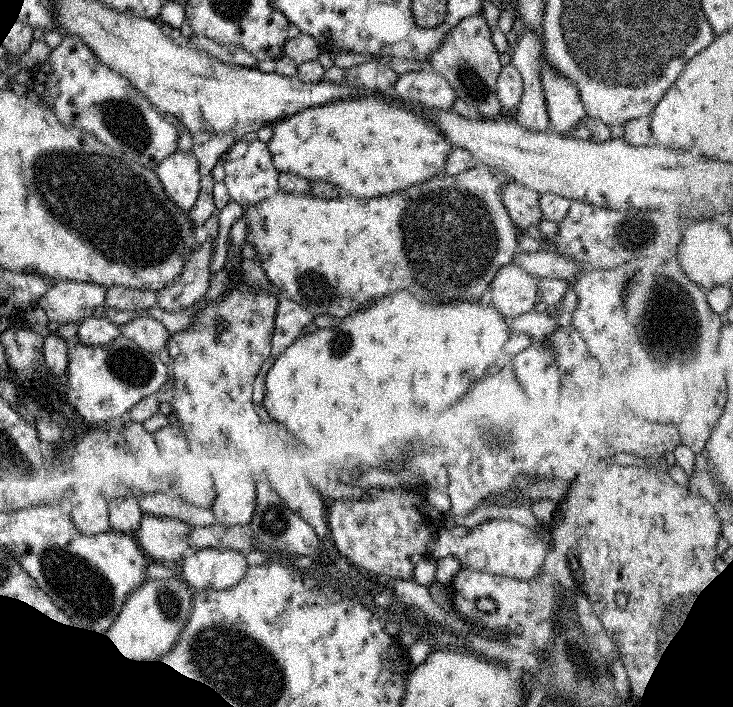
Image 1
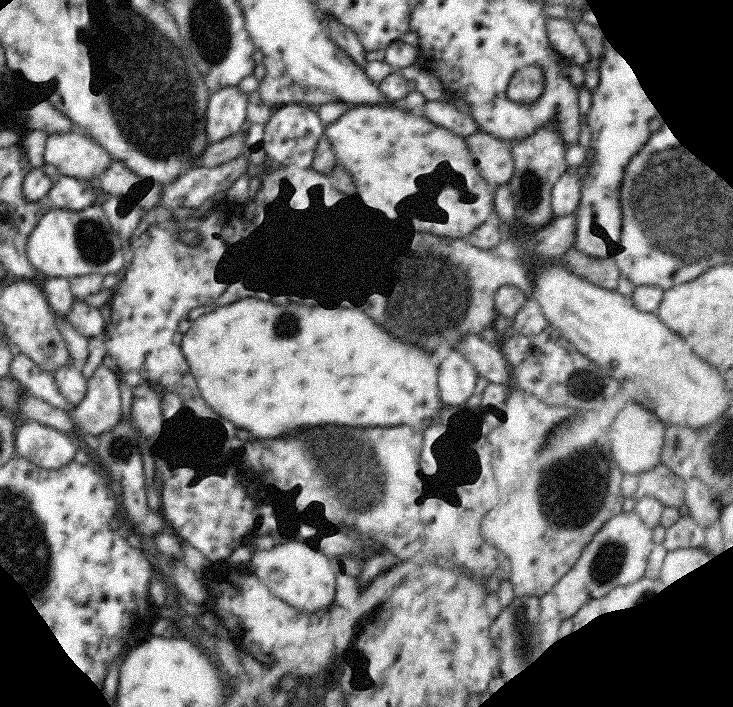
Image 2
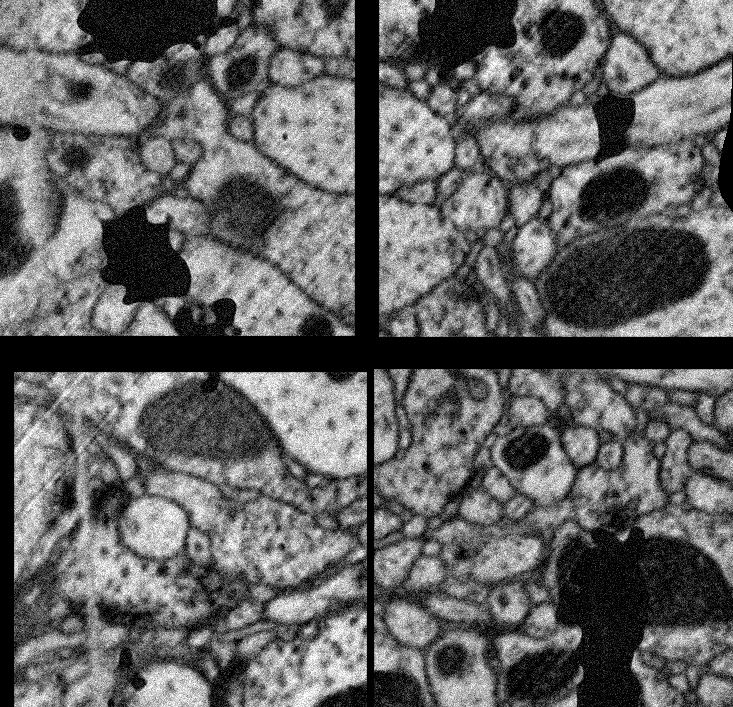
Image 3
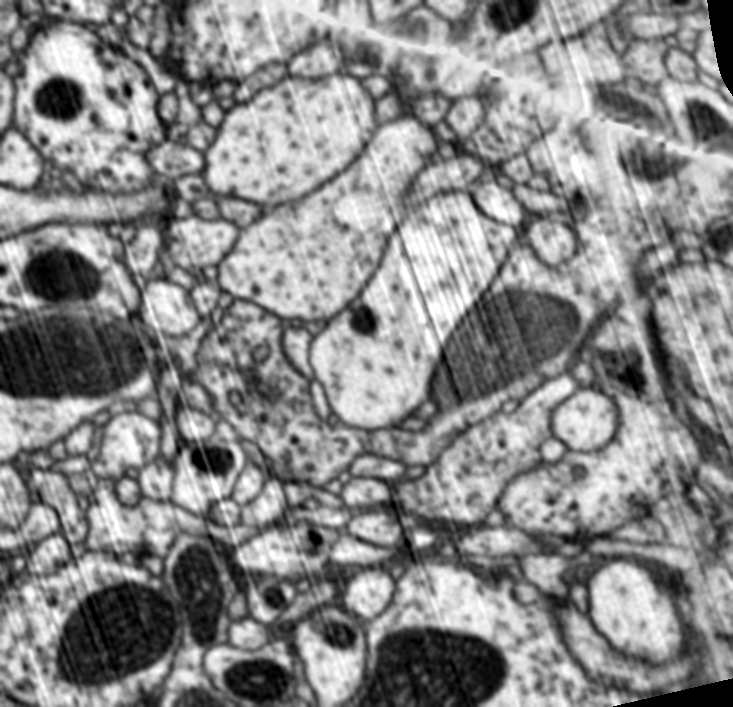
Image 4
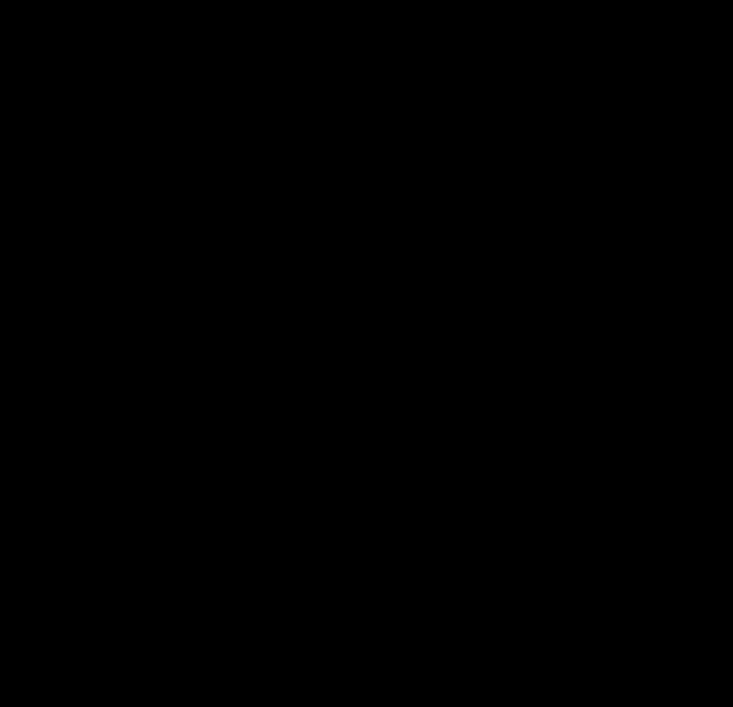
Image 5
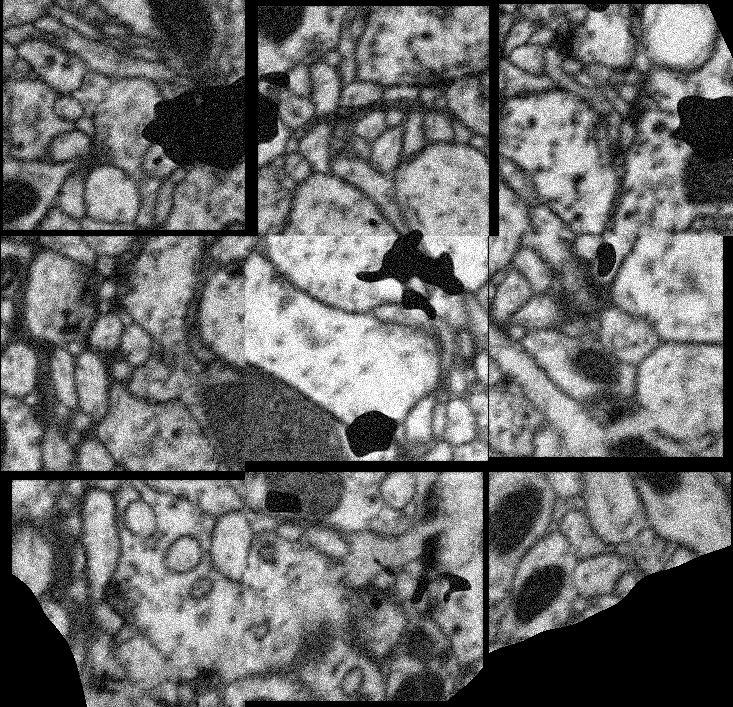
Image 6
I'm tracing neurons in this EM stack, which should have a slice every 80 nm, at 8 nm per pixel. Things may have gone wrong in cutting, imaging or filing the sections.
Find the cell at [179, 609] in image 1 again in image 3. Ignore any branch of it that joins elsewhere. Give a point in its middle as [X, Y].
[458, 666]

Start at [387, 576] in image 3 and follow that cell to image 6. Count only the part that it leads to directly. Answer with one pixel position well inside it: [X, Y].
[92, 385]

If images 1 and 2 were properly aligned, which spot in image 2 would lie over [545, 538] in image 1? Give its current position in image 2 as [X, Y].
[344, 595]

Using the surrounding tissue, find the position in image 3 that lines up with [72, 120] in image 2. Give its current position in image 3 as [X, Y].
[631, 386]

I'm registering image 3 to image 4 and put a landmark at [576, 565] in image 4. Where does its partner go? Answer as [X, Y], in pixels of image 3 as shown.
[211, 660]

